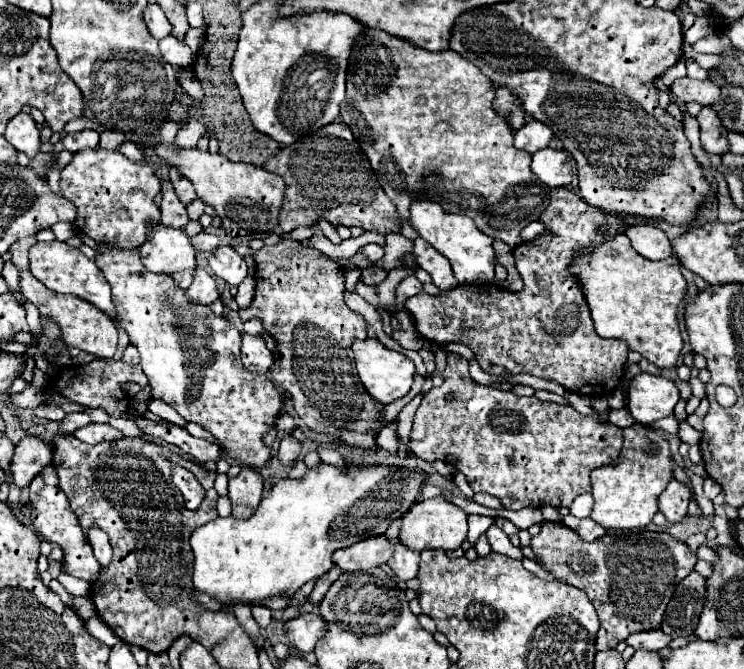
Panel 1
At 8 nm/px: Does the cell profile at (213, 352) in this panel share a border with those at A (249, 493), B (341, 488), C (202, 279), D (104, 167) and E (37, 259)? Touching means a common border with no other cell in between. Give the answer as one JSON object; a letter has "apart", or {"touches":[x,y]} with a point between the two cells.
{"A":{"touches":[251,466]},"B":"apart","C":{"touches":[195,302]},"D":{"touches":[118,245]},"E":{"touches":[108,285]}}

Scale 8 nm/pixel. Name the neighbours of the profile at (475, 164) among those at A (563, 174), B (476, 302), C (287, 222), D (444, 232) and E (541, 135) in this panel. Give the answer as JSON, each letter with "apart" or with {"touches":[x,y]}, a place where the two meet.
{"A":{"touches":[535,174]},"B":{"touches":[546,206]},"C":{"touches":[372,169]},"D":{"touches":[460,214]},"E":{"touches":[518,148]}}

